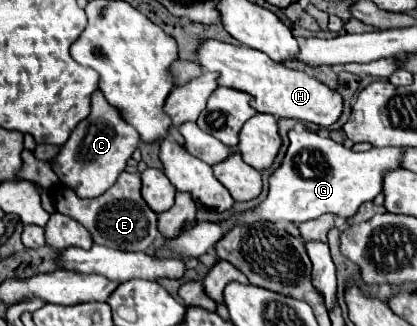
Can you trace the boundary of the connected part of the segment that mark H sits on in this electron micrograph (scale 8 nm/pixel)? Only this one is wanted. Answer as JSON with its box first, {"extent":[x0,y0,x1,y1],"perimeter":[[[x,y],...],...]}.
{"extent":[198,42,344,128],"perimeter":[[[202,42],[198,50],[198,60],[206,70],[218,72],[218,84],[234,90],[242,90],[252,96],[252,106],[256,112],[272,114],[276,118],[294,118],[302,122],[312,122],[322,128],[330,128],[344,110],[342,96],[322,84],[318,78],[286,68],[280,62],[274,62],[268,58],[264,52],[246,48],[246,46],[234,46],[234,44],[224,44],[224,42]]]}

